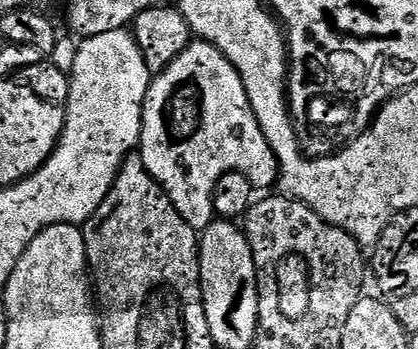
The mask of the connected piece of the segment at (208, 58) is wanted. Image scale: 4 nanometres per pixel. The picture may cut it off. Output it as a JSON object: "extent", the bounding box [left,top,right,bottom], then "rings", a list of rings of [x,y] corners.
{"extent":[140,42,280,218],"rings":[[[205,42],[191,43],[151,79],[146,104],[142,107],[140,155],[146,169],[187,218],[193,217],[193,212],[203,212],[210,217],[215,215],[214,191],[220,178],[230,172],[245,172],[254,182],[277,181],[280,176],[280,164],[265,140],[260,122],[248,102],[240,74],[218,47]]]}

